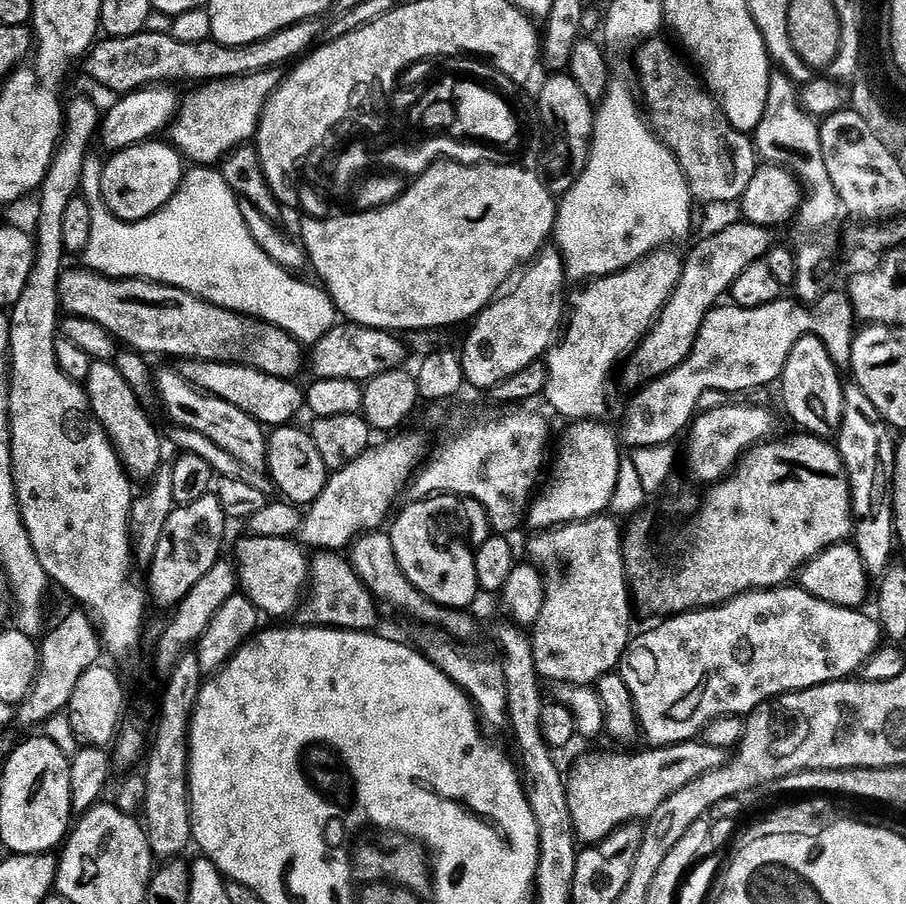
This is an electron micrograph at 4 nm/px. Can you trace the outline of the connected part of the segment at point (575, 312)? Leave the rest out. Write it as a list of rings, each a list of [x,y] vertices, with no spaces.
[[[675,247],[658,248],[655,252],[651,252],[646,258],[642,258],[637,264],[631,264],[628,268],[623,268],[621,272],[615,272],[609,276],[599,276],[597,280],[589,280],[576,293],[570,296],[570,315],[566,320],[566,327],[562,332],[562,339],[553,344],[546,353],[546,363],[548,365],[548,381],[546,382],[546,390],[543,399],[548,400],[548,404],[560,416],[565,416],[565,421],[579,422],[582,420],[600,420],[608,412],[608,383],[612,380],[612,371],[619,369],[622,362],[627,361],[628,357],[635,352],[645,334],[652,329],[652,324],[660,316],[660,311],[666,306],[668,299],[674,294],[678,282],[682,278],[684,270],[684,256],[676,253]]]

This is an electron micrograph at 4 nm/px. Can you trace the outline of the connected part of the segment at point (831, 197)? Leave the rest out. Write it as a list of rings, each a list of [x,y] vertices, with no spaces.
[[[783,70],[773,71],[767,90],[766,110],[763,111],[762,121],[754,133],[754,143],[763,161],[787,166],[805,190],[805,200],[798,213],[798,224],[809,234],[796,256],[796,294],[801,301],[808,304],[823,297],[826,290],[823,280],[818,278],[818,272],[830,256],[830,238],[821,232],[832,227],[839,214],[842,214],[840,198],[824,161],[820,136],[819,121],[804,109],[801,87],[797,81]]]

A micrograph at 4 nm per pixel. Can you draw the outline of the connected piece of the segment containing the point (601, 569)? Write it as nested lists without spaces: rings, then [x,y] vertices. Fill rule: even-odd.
[[[601,514],[590,518],[589,520],[579,520],[573,524],[562,524],[559,528],[549,528],[540,530],[535,533],[536,536],[528,544],[528,552],[531,563],[535,564],[544,574],[544,589],[546,590],[546,598],[542,606],[542,614],[538,618],[538,622],[534,626],[531,633],[532,649],[536,658],[536,665],[540,671],[541,677],[545,681],[552,680],[556,684],[587,684],[595,685],[603,676],[619,669],[623,659],[624,651],[628,649],[628,645],[634,635],[632,629],[632,612],[634,613],[634,604],[630,599],[630,589],[628,586],[628,573],[624,571],[624,532],[622,524],[612,517],[612,514]]]

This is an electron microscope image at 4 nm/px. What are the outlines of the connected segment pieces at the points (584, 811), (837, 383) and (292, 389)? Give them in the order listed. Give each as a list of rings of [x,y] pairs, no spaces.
[[[703,739],[687,740],[681,744],[666,744],[663,746],[648,746],[645,747],[645,752],[600,752],[597,756],[584,756],[576,764],[576,769],[573,770],[572,776],[567,777],[566,783],[568,786],[568,805],[570,806],[570,814],[572,815],[572,830],[576,834],[576,839],[581,845],[591,846],[601,844],[610,834],[614,834],[626,824],[635,824],[637,822],[647,821],[648,817],[654,814],[654,810],[658,810],[658,806],[662,806],[662,802],[666,802],[666,798],[670,798],[670,794],[678,794],[678,790],[682,790],[686,786],[690,786],[690,782],[694,782],[698,778],[702,778],[706,774],[710,774],[714,770],[726,763],[725,749],[718,746],[712,746],[705,743]]]
[[[803,336],[795,343],[783,368],[780,387],[787,412],[809,435],[832,438],[840,431],[845,387],[838,375],[839,368],[833,364],[825,344],[819,338]]]
[[[189,360],[183,361],[178,371],[186,382],[190,382],[200,391],[210,396],[217,396],[230,406],[238,406],[245,414],[250,414],[259,424],[275,430],[293,423],[292,420],[306,408],[306,392],[303,387],[299,388],[292,380],[284,380],[283,375],[275,376],[266,374],[262,370],[252,367],[243,362],[221,362],[219,360]]]

